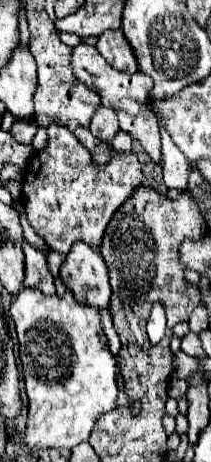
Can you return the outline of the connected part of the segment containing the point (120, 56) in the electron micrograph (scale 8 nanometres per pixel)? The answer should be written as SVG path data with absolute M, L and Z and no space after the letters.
M106 30L104 34L100 34L96 48L112 68L130 74L138 70L136 56L132 54L132 46L128 46L122 30Z

